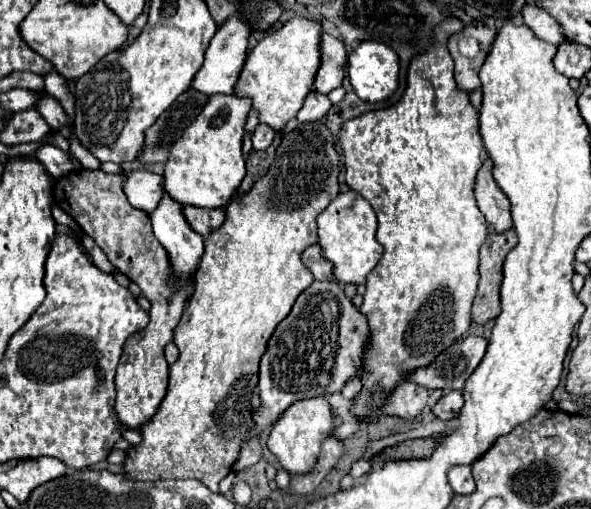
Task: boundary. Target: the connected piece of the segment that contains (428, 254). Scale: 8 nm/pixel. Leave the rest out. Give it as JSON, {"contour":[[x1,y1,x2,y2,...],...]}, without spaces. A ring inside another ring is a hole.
{"contour":[[446,18,446,22,436,30,432,48,412,60,408,70,408,88,400,102,386,110,366,112,364,116,348,120,340,130,346,184,364,196,374,208,378,216,376,238,384,246,378,266,366,280,366,294,360,306,370,334,362,358,362,390,352,400,350,414,360,418,364,424,376,424,380,418,380,406,386,404,392,388,404,382,404,376,416,372,416,368,432,364,434,356,448,350,472,324,470,308,480,282,478,250,486,238,488,224,474,200,474,182,476,172,482,166,484,150,478,112,470,106,468,94,458,90,452,74,454,62,446,50,448,36,460,30,460,20]]}

